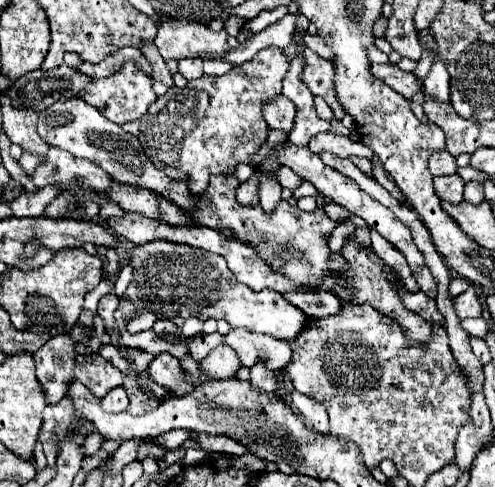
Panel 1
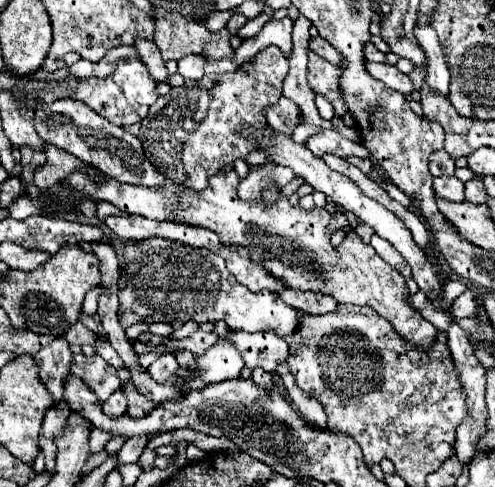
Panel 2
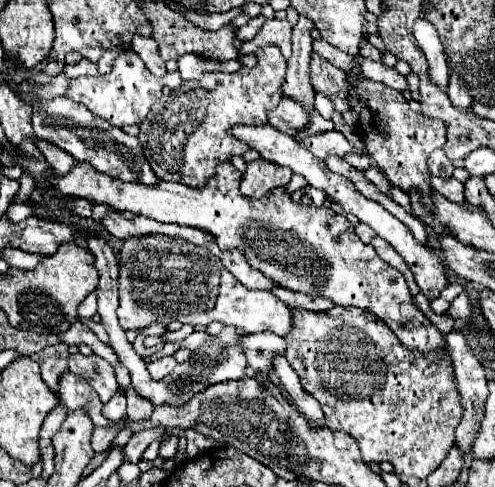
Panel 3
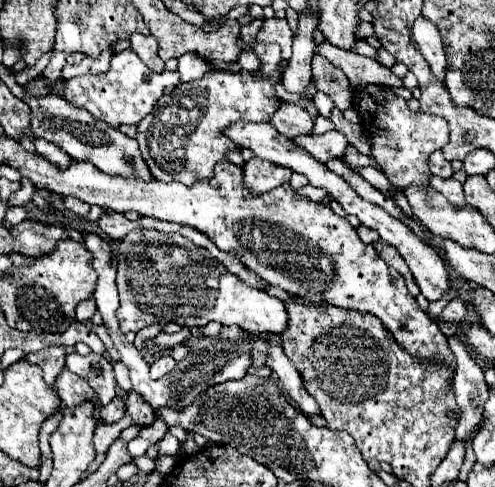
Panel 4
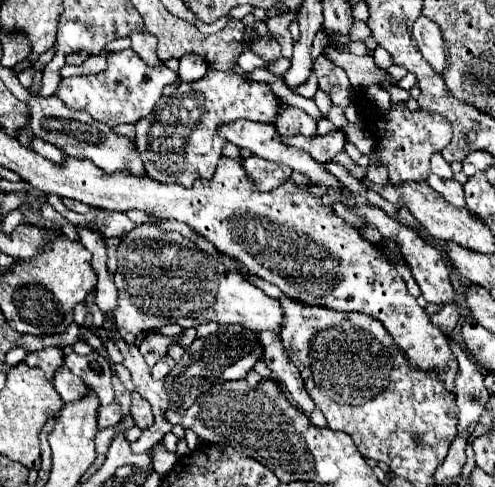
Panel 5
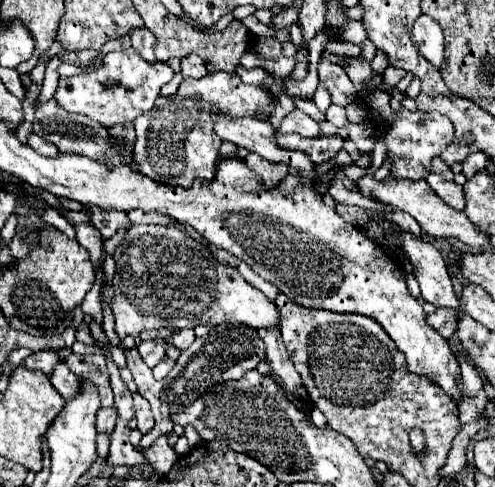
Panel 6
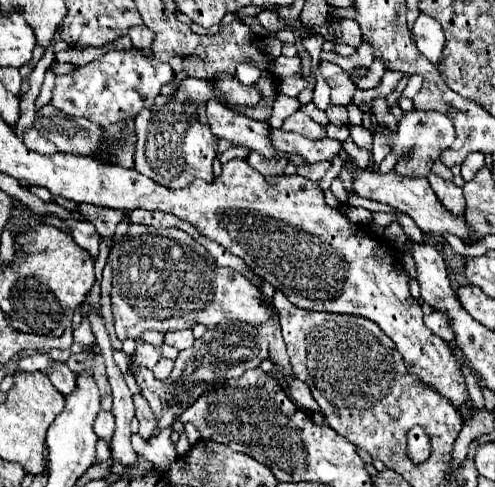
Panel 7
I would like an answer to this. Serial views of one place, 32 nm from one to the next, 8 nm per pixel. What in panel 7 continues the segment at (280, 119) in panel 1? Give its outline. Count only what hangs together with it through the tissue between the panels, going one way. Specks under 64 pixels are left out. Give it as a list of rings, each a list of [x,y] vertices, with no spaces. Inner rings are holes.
[[[296,110],[292,116],[288,116],[280,128],[282,132],[298,132],[306,138],[324,138],[324,130],[320,124],[316,124],[310,116],[306,116],[302,110]]]

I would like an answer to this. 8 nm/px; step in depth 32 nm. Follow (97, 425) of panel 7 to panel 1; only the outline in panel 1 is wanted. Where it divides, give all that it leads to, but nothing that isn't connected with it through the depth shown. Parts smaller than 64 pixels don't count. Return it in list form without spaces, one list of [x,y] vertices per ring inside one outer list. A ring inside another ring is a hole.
[[[122,386],[118,388],[112,388],[104,398],[102,398],[102,408],[106,412],[124,412],[126,406],[128,406],[128,394]]]

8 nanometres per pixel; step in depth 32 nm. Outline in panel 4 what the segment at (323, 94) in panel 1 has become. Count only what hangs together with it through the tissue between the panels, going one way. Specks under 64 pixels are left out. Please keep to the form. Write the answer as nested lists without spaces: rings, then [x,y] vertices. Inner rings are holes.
[[[314,54],[312,58],[312,80],[316,84],[316,90],[328,94],[338,110],[344,112],[352,106],[352,86],[348,78],[344,72],[340,72],[340,68],[332,68],[332,64],[328,64],[328,60],[324,60],[320,54]]]

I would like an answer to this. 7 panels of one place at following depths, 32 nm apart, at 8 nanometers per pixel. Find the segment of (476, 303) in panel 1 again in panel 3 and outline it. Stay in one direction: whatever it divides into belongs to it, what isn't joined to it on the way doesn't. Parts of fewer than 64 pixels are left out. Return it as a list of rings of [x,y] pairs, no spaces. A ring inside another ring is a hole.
[[[462,292],[448,308],[448,314],[452,318],[470,318],[474,312],[474,306],[472,306],[472,298],[468,292]]]

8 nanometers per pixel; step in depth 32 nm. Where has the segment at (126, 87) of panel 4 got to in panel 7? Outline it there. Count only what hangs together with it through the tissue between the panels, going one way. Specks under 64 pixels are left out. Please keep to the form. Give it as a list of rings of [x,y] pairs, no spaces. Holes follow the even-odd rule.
[[[112,50],[100,60],[78,68],[74,74],[56,80],[52,104],[70,116],[84,116],[96,124],[108,126],[120,120],[136,118],[144,108],[154,104],[160,88],[174,76],[170,64],[158,60],[146,60],[138,50]]]

